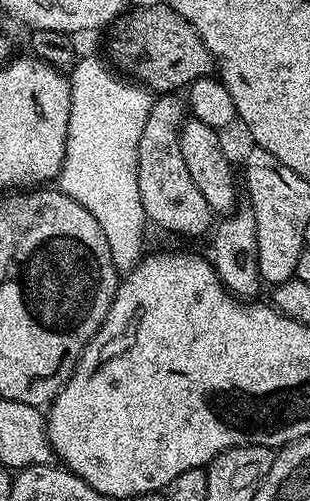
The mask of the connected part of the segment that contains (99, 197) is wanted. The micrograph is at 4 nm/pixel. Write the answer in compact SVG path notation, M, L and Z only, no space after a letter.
M97 58L76 59L68 75L71 88L71 116L67 124L67 144L59 175L59 188L67 196L71 196L71 200L83 204L83 208L87 208L91 216L95 216L99 228L103 228L103 236L107 236L111 260L115 260L118 271L128 272L141 261L146 249L144 246L147 219L143 212L143 200L139 200L137 145L139 136L143 136L143 124L147 124L147 116L153 107L154 95L136 81L126 80L118 74L112 74Z

